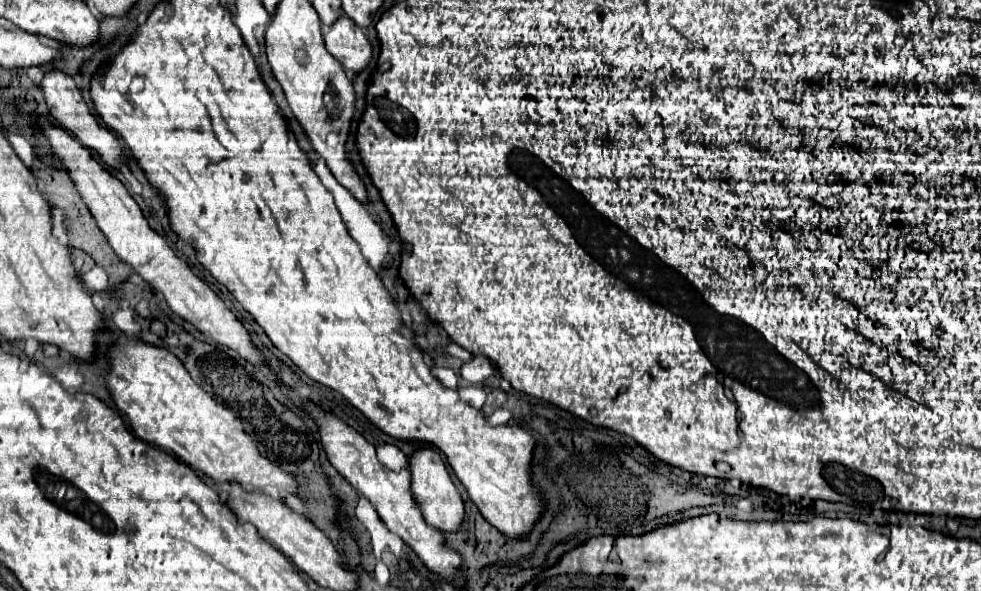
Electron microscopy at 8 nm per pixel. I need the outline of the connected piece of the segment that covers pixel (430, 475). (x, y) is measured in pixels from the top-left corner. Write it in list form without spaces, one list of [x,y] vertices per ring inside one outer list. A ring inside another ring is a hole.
[[[423,448],[417,450],[411,458],[409,458],[409,470],[411,470],[411,488],[415,494],[415,500],[419,502],[421,510],[423,510],[423,518],[437,530],[443,532],[455,532],[461,530],[463,526],[463,518],[465,518],[465,502],[459,494],[459,490],[455,488],[451,474],[447,472],[441,456],[431,450],[431,448]]]

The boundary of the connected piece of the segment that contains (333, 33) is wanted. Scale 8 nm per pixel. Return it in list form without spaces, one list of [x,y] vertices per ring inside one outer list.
[[[341,16],[333,26],[323,26],[323,36],[327,52],[335,56],[345,70],[359,74],[369,66],[373,58],[373,46],[363,30],[347,16]]]

